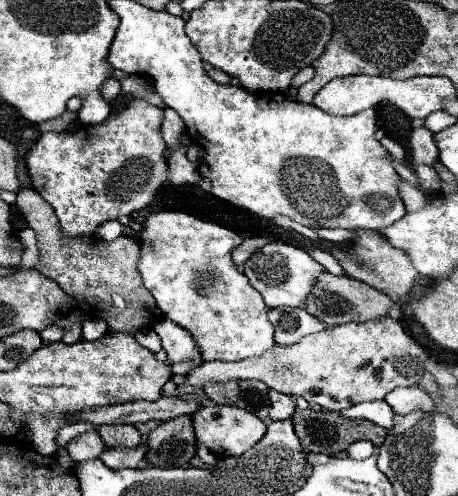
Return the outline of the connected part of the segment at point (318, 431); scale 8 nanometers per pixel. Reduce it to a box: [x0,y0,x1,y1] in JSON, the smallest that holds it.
[293,410,375,454]

